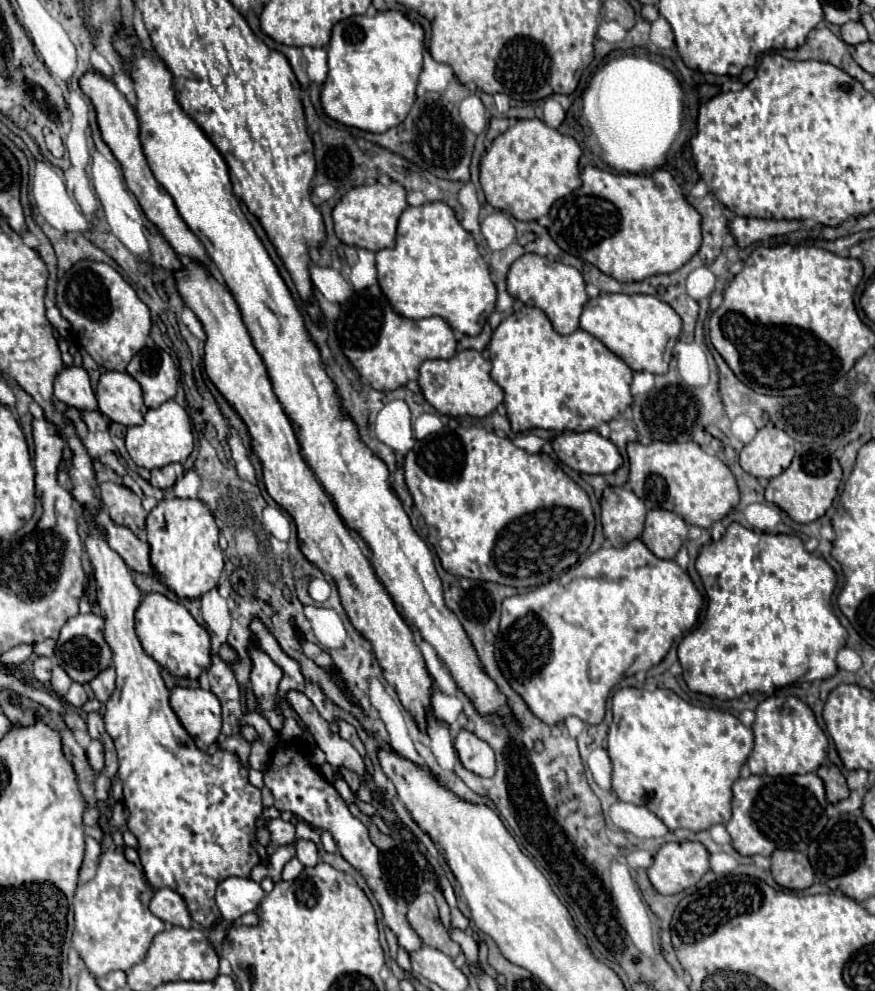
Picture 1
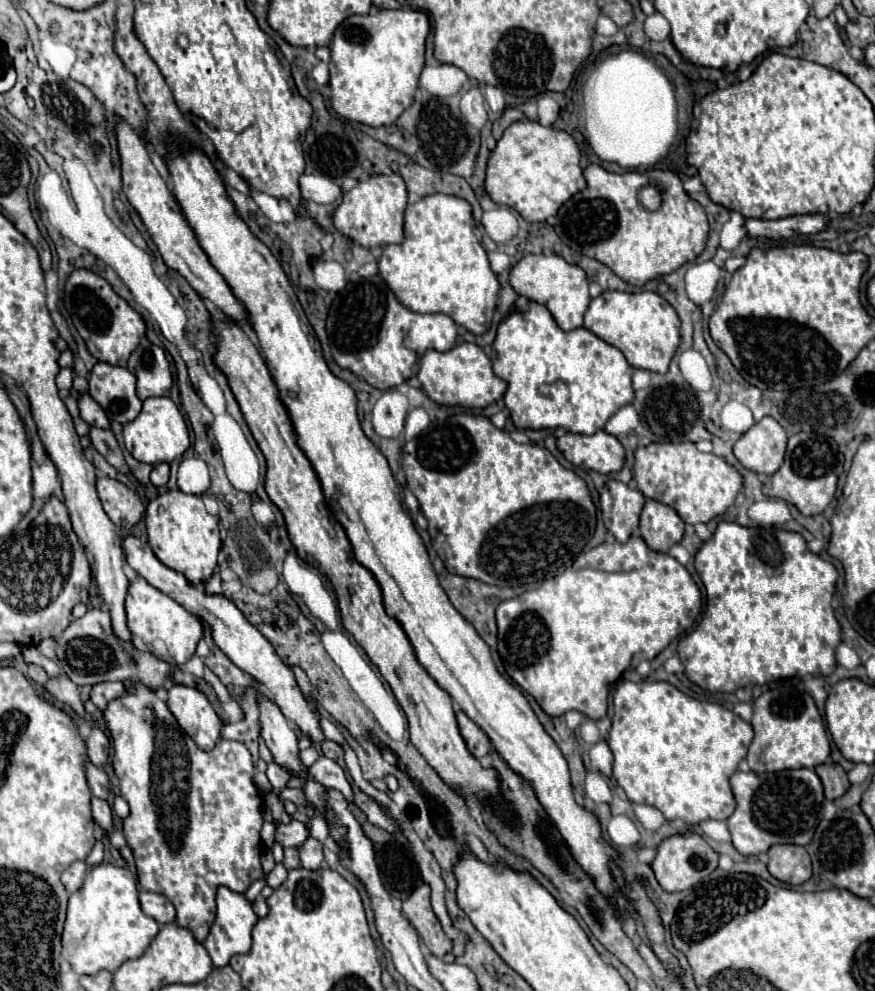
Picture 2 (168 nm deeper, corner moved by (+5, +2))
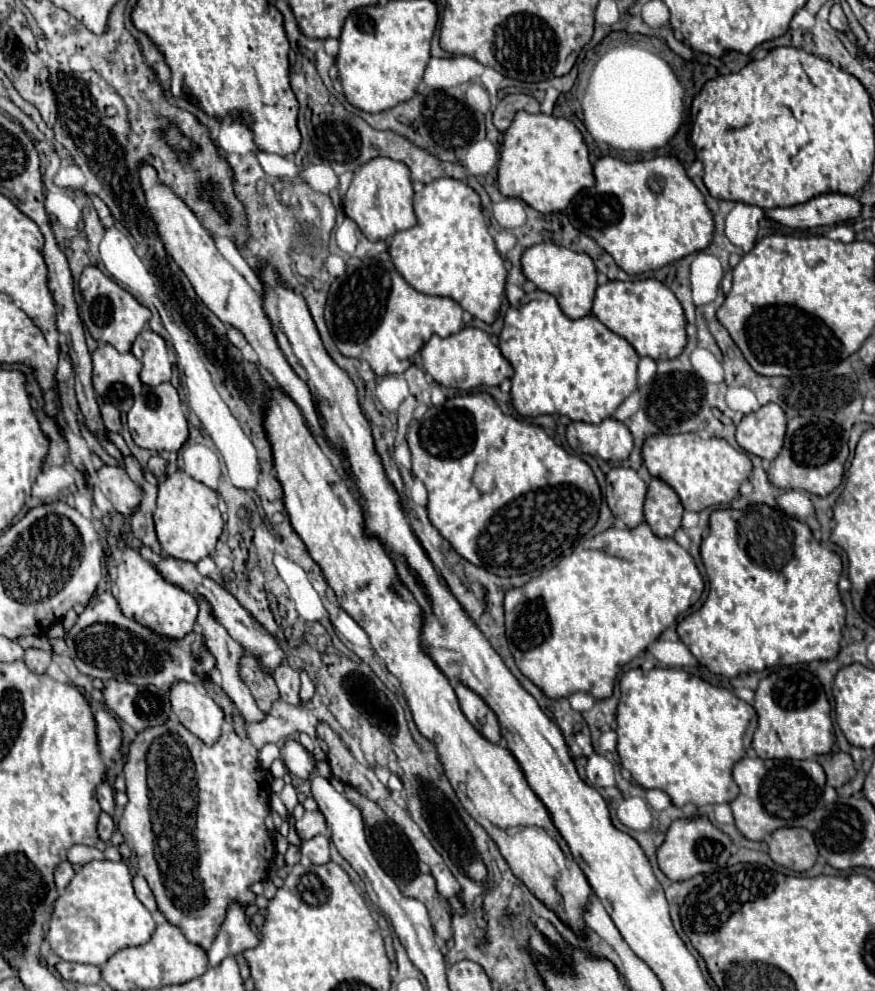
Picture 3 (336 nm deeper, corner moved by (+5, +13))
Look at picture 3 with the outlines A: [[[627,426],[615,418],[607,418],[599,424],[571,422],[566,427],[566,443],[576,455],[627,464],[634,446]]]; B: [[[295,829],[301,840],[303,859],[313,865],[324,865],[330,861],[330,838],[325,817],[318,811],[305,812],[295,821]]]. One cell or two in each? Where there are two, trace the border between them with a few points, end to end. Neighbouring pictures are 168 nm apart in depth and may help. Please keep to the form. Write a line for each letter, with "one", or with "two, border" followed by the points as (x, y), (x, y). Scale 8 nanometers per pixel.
A: one
B: two, border (328, 835), (325, 833), (316, 834), (301, 842)

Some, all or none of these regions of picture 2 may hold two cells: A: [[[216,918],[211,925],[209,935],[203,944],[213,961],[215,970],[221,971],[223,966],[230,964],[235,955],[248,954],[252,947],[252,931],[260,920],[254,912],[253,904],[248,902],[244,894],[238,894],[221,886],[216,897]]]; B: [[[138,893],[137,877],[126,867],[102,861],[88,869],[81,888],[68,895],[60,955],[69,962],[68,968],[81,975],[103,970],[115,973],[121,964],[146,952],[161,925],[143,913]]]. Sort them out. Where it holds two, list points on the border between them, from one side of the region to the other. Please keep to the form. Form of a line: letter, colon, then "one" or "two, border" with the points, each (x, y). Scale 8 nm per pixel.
A: one
B: one

